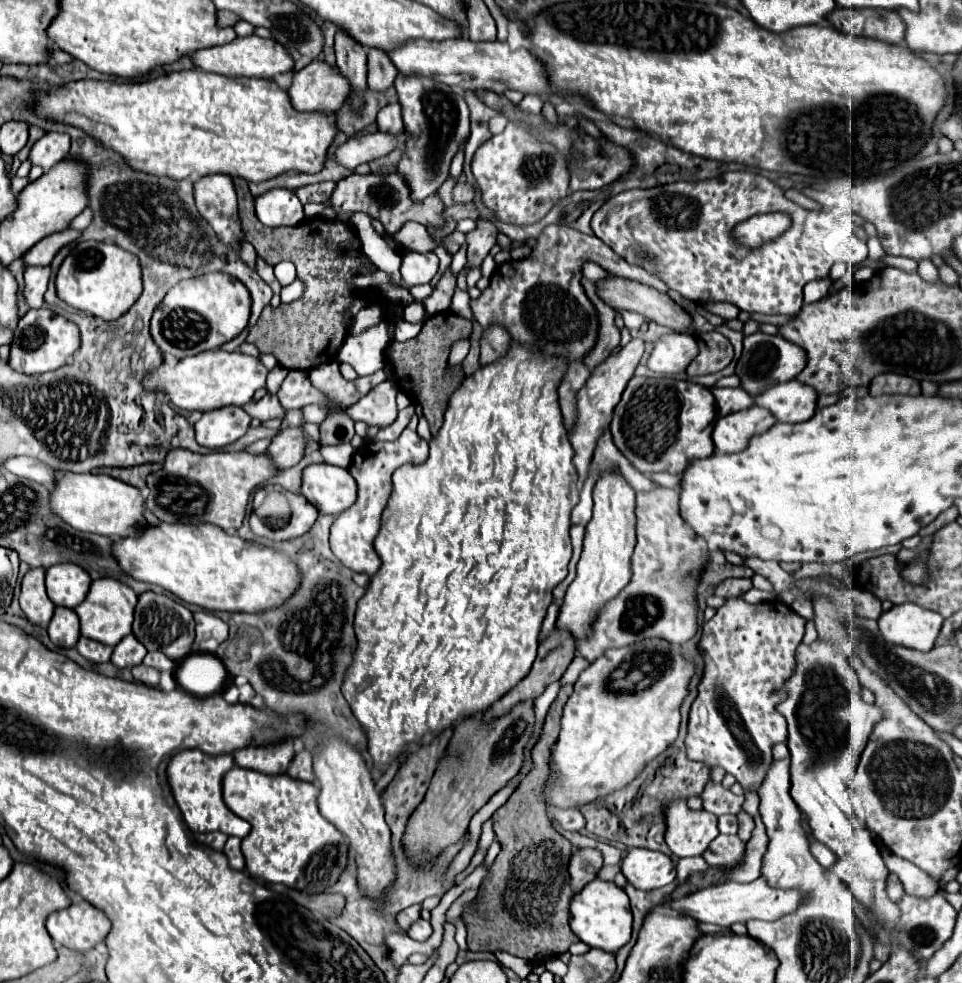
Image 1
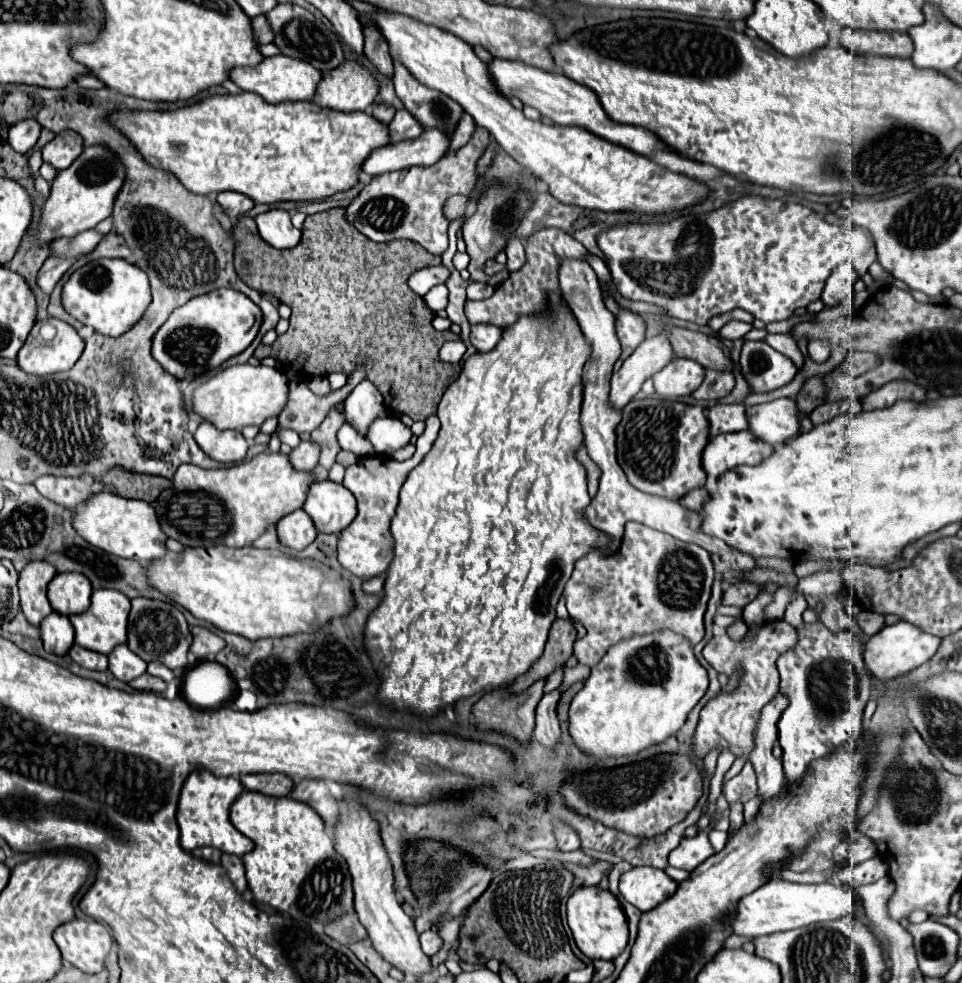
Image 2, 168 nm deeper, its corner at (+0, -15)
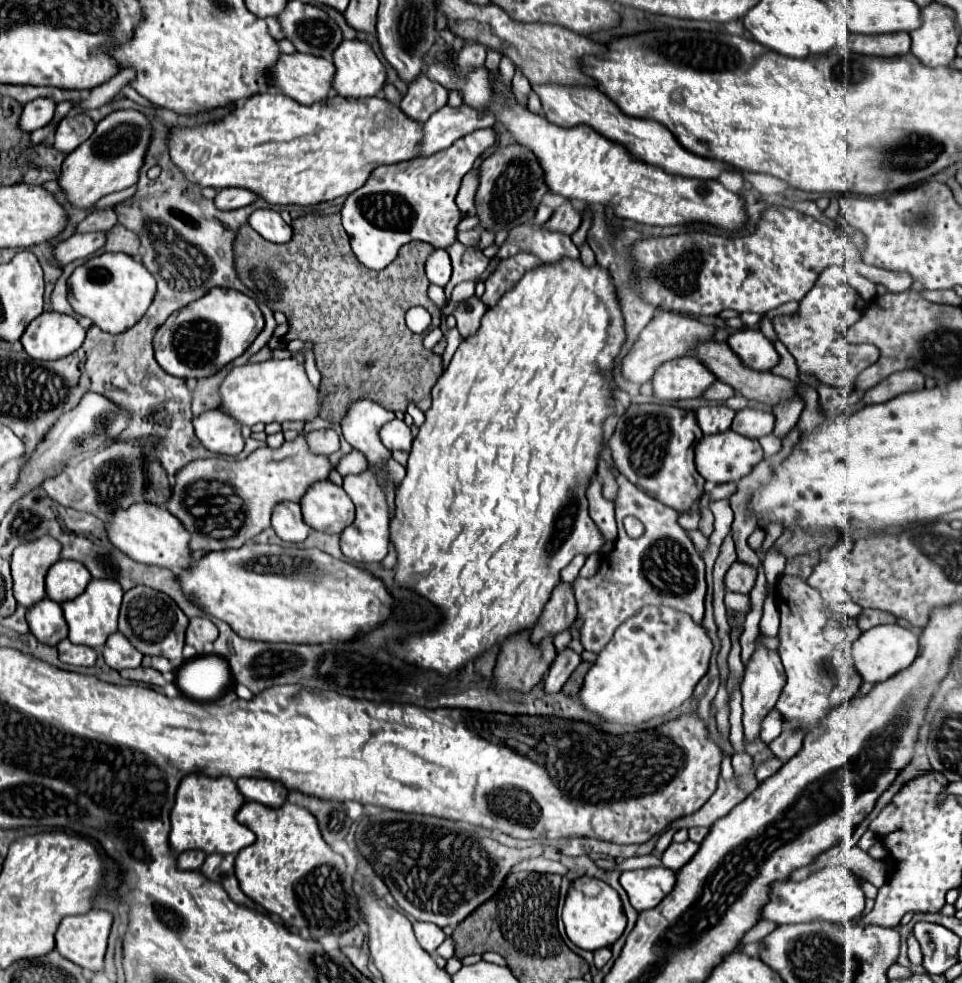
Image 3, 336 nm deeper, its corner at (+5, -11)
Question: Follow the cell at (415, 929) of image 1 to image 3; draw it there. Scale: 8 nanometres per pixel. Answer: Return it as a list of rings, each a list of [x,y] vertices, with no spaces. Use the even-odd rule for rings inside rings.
[[[415,921],[413,923],[413,931],[415,931],[415,937],[417,937],[417,941],[419,941],[419,945],[427,951],[427,953],[435,953],[437,951],[437,947],[445,941],[445,933],[441,931],[441,927],[437,927],[437,925],[431,925],[431,923],[419,923],[419,921]]]

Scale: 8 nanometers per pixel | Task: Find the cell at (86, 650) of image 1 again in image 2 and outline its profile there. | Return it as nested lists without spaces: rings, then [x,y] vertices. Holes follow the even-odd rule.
[[[74,645],[68,655],[72,657],[72,661],[76,661],[78,665],[82,665],[86,669],[94,669],[94,671],[106,671],[108,669],[108,657],[106,655],[88,651],[80,645]]]

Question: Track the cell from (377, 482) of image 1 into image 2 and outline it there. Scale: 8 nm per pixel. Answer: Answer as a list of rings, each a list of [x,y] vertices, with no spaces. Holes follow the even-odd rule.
[[[436,415],[428,417],[426,431],[418,437],[416,453],[408,461],[396,461],[396,459],[382,457],[382,455],[368,455],[368,457],[360,457],[358,463],[354,463],[346,469],[346,477],[344,477],[342,485],[348,491],[352,491],[352,495],[356,497],[358,515],[338,537],[338,561],[352,575],[356,575],[360,579],[372,579],[372,577],[380,577],[386,573],[386,569],[390,565],[390,555],[392,555],[388,527],[390,527],[390,519],[394,517],[396,507],[398,507],[398,491],[400,491],[402,483],[406,481],[408,473],[432,449],[432,443],[438,437],[438,429],[440,429],[438,417]]]

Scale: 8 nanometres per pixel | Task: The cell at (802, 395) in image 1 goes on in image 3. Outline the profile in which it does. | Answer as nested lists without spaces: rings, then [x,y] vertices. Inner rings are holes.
[[[743,409],[737,411],[731,431],[749,439],[759,439],[763,435],[769,435],[773,427],[775,427],[775,417],[771,413],[765,413],[761,409]]]

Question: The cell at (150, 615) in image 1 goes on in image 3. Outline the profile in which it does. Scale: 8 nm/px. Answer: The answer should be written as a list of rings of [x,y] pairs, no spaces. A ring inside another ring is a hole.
[[[137,585],[123,595],[119,629],[133,643],[133,647],[137,647],[143,655],[161,655],[161,657],[167,657],[169,661],[179,659],[185,643],[187,621],[189,619],[177,607],[177,603],[169,599],[169,595],[163,595],[161,591],[155,591],[145,585]]]

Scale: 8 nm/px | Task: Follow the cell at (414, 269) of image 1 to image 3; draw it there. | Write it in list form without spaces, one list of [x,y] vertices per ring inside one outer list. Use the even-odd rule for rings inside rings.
[[[435,249],[427,263],[425,263],[425,271],[427,271],[427,277],[431,283],[439,285],[439,287],[445,287],[449,277],[451,277],[451,259],[449,259],[449,253],[445,249]]]

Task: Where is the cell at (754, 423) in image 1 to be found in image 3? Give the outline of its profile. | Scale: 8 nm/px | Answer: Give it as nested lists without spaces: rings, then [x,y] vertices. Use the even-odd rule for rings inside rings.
[[[731,429],[725,431],[725,433],[717,433],[717,435],[707,435],[695,447],[695,465],[697,465],[697,471],[701,473],[701,477],[705,481],[711,481],[711,483],[739,481],[741,477],[749,475],[751,469],[761,459],[763,459],[763,449],[761,449],[759,441],[747,439],[743,435],[737,435]]]

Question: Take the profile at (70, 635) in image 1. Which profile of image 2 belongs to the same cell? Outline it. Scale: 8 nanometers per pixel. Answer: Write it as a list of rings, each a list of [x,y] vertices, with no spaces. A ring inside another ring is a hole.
[[[50,613],[42,625],[42,641],[44,641],[44,649],[48,653],[54,655],[66,655],[70,651],[70,647],[74,645],[74,627],[68,621],[68,617],[58,615],[58,613]]]

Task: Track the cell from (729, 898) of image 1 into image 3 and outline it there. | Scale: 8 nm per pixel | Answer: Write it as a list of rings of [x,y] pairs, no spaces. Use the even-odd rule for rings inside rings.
[[[825,867],[815,871],[807,879],[793,883],[781,881],[773,883],[769,893],[769,903],[763,907],[761,917],[777,925],[783,923],[811,923],[811,921],[831,921],[847,923],[859,917],[865,909],[865,893],[861,889],[861,879],[847,867]]]

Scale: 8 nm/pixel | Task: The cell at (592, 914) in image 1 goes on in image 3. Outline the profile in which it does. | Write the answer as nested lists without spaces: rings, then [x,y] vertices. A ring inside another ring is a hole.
[[[581,877],[581,879],[575,879],[569,887],[569,893],[567,893],[567,899],[563,905],[563,923],[565,923],[567,937],[571,939],[573,945],[577,945],[579,949],[585,949],[585,951],[595,951],[601,947],[611,947],[623,935],[627,917],[623,913],[619,893],[613,887],[609,887],[607,883],[603,883],[599,879]],[[585,883],[595,883],[599,887],[599,893],[585,895],[583,893]]]

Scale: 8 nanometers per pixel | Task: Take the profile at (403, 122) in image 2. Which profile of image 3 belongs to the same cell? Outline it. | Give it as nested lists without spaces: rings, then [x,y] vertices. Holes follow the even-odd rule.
[[[421,71],[421,75],[409,83],[409,91],[399,107],[411,119],[425,123],[431,113],[447,105],[447,97],[449,91],[441,83],[431,81],[425,71]]]

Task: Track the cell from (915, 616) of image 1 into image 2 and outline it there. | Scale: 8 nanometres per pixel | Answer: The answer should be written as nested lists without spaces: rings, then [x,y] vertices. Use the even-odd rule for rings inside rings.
[[[898,621],[894,625],[886,625],[882,631],[878,631],[878,635],[868,639],[868,643],[864,647],[864,663],[866,663],[868,671],[874,671],[874,675],[878,675],[878,679],[886,681],[886,679],[900,677],[900,675],[920,667],[922,663],[930,661],[934,657],[934,653],[938,651],[938,645],[940,645],[940,637],[930,635],[908,621]]]

